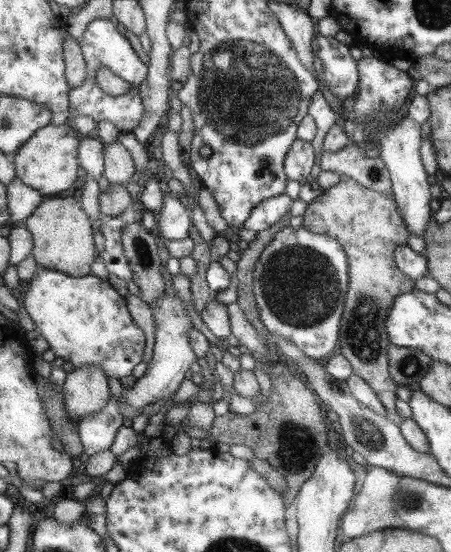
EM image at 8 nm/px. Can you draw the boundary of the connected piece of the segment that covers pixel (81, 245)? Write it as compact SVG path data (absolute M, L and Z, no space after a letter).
M73 197L42 200L35 212L23 222L33 237L33 258L40 268L67 273L76 278L87 277L95 262L93 224Z

